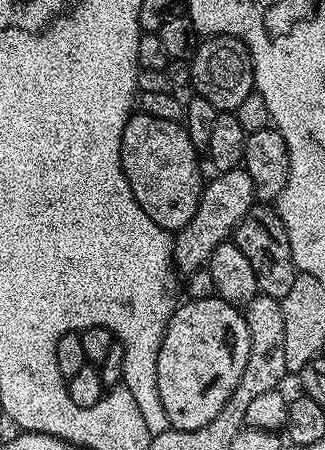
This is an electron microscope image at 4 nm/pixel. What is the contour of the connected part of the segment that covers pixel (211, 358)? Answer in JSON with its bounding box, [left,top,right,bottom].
[159,296,251,430]

